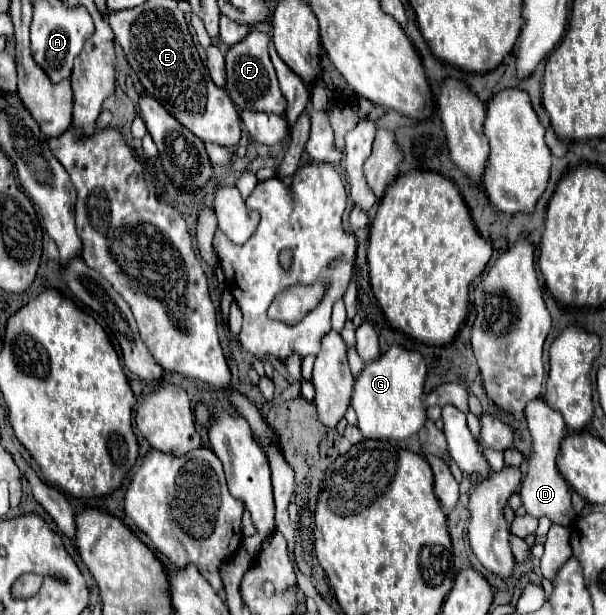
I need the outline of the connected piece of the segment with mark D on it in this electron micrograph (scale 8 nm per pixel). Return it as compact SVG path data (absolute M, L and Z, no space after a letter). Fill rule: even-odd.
M537 397L535 401L527 403L525 417L527 417L531 437L533 437L533 453L529 457L529 471L525 473L523 483L521 483L521 505L531 517L547 515L551 521L563 523L569 527L575 519L575 511L571 507L571 489L555 465L559 443L567 433L563 415L557 409L551 409L541 397Z

